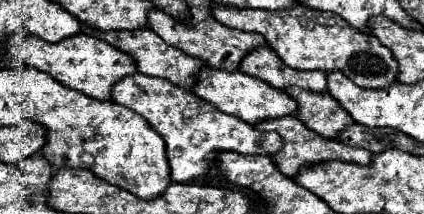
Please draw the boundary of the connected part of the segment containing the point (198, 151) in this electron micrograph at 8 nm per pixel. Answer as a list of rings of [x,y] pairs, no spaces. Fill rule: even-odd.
[[[138,72],[124,76],[112,86],[112,100],[138,112],[164,138],[174,182],[188,182],[196,176],[206,174],[212,168],[218,150],[272,156],[282,148],[282,138],[278,134],[260,132],[248,122],[220,112],[210,102],[194,96],[194,92],[184,90],[164,78],[154,78]]]

